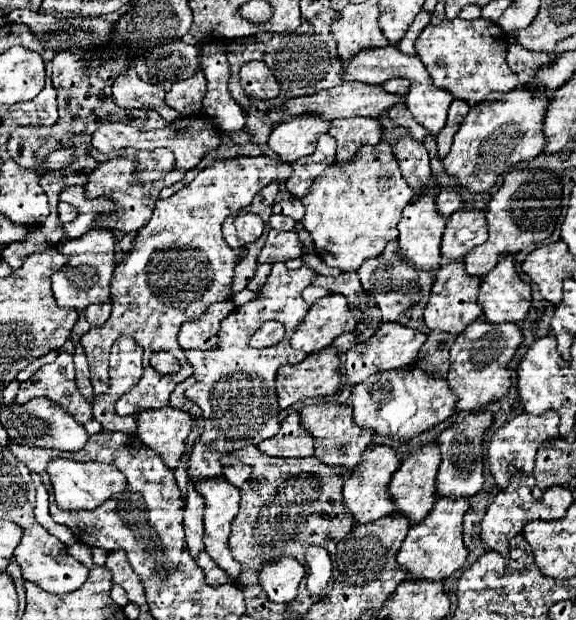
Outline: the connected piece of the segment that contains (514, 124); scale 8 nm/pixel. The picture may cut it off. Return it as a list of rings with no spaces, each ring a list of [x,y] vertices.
[[[514,89],[508,93],[508,99],[500,99],[500,101],[482,101],[482,105],[474,105],[470,109],[470,113],[466,115],[462,127],[458,129],[458,133],[454,135],[454,143],[452,149],[448,153],[448,157],[444,159],[444,167],[448,171],[450,177],[456,177],[456,181],[466,187],[472,193],[484,193],[488,189],[492,189],[492,185],[496,183],[496,179],[500,177],[500,173],[504,173],[504,169],[526,161],[526,159],[534,159],[542,153],[544,145],[546,145],[546,135],[542,131],[542,121],[544,121],[544,113],[548,109],[548,97],[546,93],[530,93],[530,89]]]

